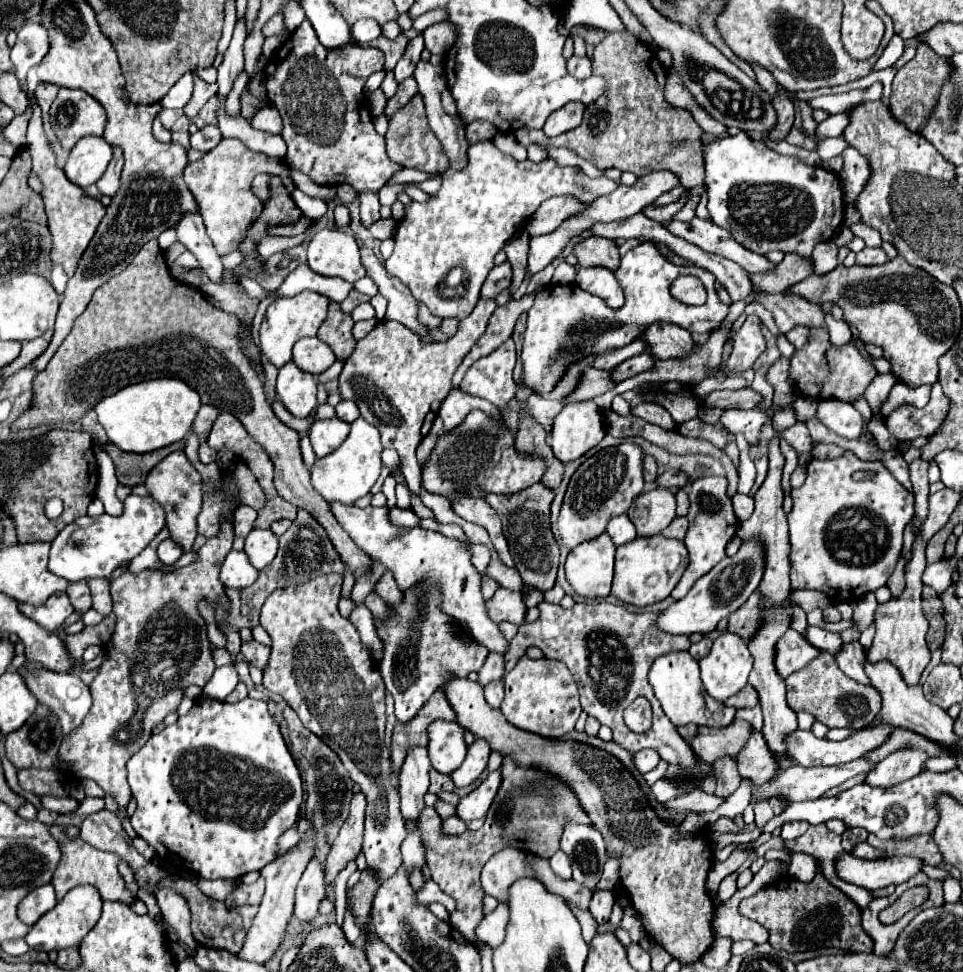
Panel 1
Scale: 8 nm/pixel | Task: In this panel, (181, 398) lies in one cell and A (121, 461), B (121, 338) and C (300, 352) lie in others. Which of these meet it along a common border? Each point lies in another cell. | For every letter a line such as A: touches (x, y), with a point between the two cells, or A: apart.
A: touches (141, 453)
B: touches (153, 379)
C: apart

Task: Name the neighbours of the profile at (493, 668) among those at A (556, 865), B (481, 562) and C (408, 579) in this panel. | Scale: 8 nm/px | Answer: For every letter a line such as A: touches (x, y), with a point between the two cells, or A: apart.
A: apart
B: apart
C: touches (496, 652)

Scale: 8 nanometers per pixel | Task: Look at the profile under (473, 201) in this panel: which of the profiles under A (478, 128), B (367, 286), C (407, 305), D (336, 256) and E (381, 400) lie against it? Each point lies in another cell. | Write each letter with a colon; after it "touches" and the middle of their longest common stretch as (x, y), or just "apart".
A: touches (480, 141)
B: apart
C: touches (400, 281)
D: apart
E: touches (470, 312)

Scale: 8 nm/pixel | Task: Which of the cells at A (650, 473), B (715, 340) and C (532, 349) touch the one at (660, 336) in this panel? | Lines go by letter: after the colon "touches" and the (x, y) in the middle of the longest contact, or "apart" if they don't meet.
A: apart
B: touches (678, 358)
C: touches (670, 323)

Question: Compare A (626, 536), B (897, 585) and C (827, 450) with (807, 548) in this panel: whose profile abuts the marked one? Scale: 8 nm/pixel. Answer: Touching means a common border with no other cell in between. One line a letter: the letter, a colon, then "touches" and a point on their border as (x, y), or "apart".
A: apart
B: touches (893, 569)
C: touches (829, 457)

